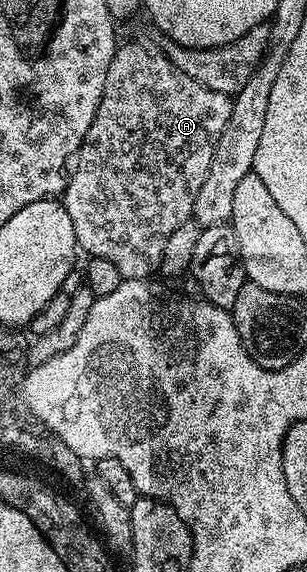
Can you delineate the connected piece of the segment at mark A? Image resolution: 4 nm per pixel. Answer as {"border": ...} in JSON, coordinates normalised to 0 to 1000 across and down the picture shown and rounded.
{"border":[[[388,75],[371,86],[371,100],[352,115],[352,136],[339,143],[339,164],[326,171],[313,206],[300,206],[300,220],[254,259],[235,299],[215,318],[208,355],[221,367],[221,381],[235,381],[235,402],[254,418],[251,432],[264,439],[270,434],[283,449],[352,451],[352,458],[368,458],[378,472],[391,472],[401,490],[476,490],[498,476],[511,477],[528,467],[528,446],[547,430],[547,416],[560,416],[573,399],[616,386],[632,376],[638,339],[651,339],[651,325],[664,325],[664,311],[678,311],[678,290],[691,290],[691,269],[704,269],[704,248],[717,248],[717,234],[730,234],[730,220],[743,220],[759,184],[759,173],[739,163],[694,161],[651,143],[638,143],[638,136],[612,136],[612,129],[590,126],[554,107],[537,89],[498,91],[476,77]]]}

